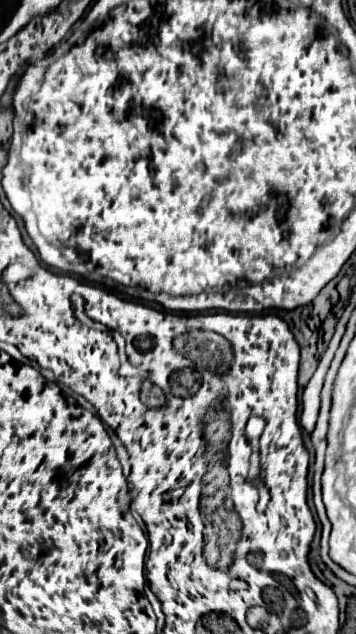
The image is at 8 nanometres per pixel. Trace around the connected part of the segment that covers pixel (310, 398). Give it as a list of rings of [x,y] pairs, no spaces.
[[[326,349],[326,353],[322,355],[320,363],[318,363],[318,369],[314,373],[314,377],[310,379],[306,391],[304,391],[304,407],[302,407],[302,417],[300,417],[300,423],[302,427],[312,433],[314,427],[316,427],[316,419],[318,419],[318,413],[320,413],[320,391],[322,391],[322,385],[324,385],[324,377],[326,377],[326,371],[332,363],[332,357],[334,357],[336,351],[332,349]]]

